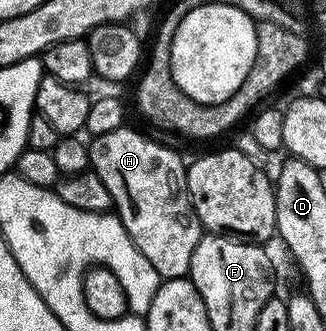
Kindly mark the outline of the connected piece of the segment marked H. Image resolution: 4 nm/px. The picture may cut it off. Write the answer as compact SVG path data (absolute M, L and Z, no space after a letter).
M129 125L112 133L95 135L89 140L92 170L108 185L116 214L128 237L148 257L159 280L181 279L189 276L192 253L202 239L204 228L196 217L186 188L187 164L170 147L133 131Z

